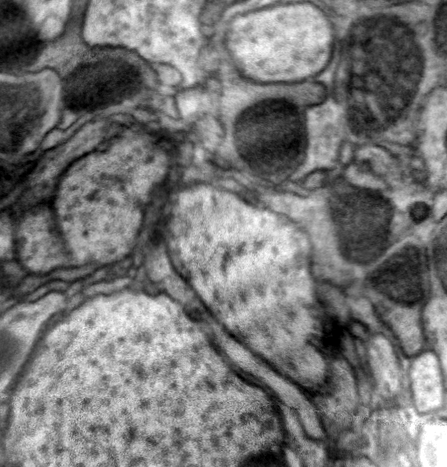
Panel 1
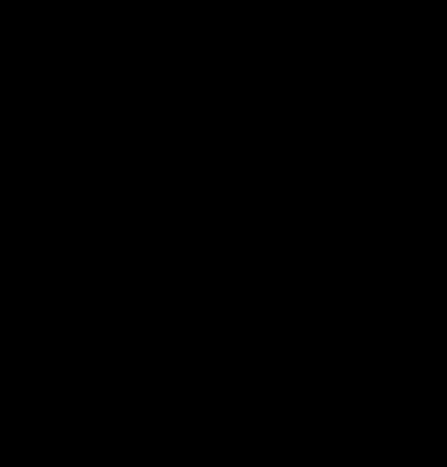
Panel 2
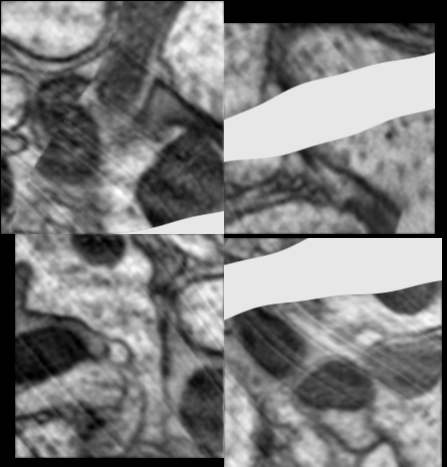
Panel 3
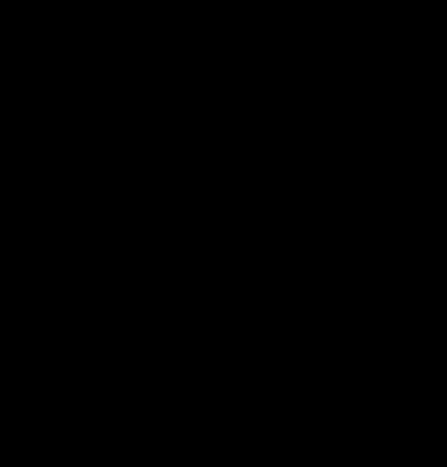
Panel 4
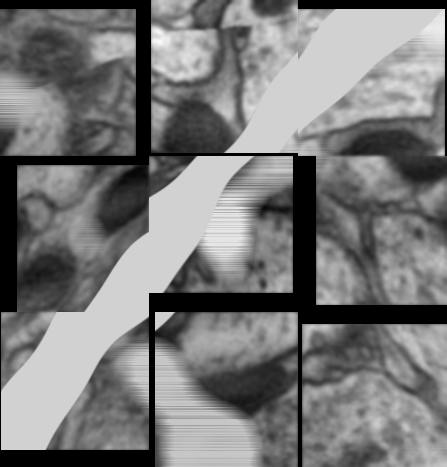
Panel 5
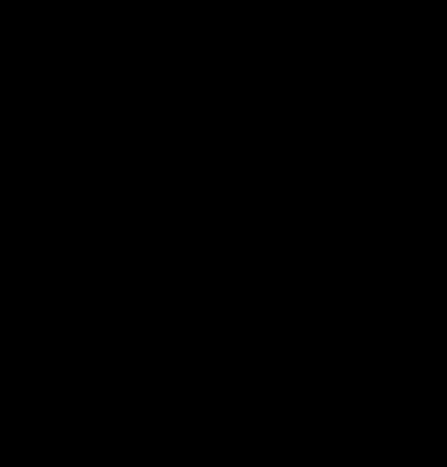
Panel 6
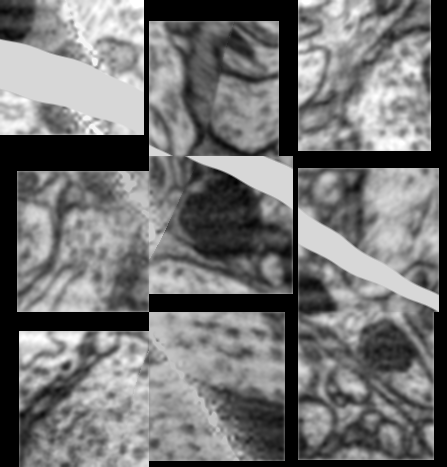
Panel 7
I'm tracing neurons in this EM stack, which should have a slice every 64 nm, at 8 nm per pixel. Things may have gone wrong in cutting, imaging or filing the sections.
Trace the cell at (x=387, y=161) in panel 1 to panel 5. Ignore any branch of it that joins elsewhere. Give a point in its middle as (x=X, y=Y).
(x=102, y=141)

